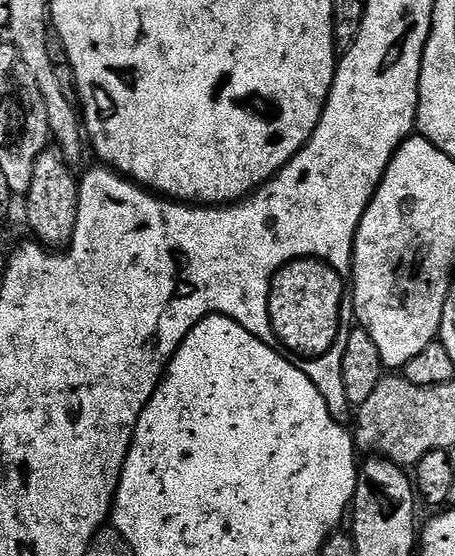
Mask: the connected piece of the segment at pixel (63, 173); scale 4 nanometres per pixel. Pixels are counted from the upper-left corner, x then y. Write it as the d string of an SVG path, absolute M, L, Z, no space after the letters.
M43 150L32 166L32 182L24 197L24 210L30 232L35 241L47 250L62 250L69 245L76 228L78 213L78 186L71 167L62 153L57 150Z

